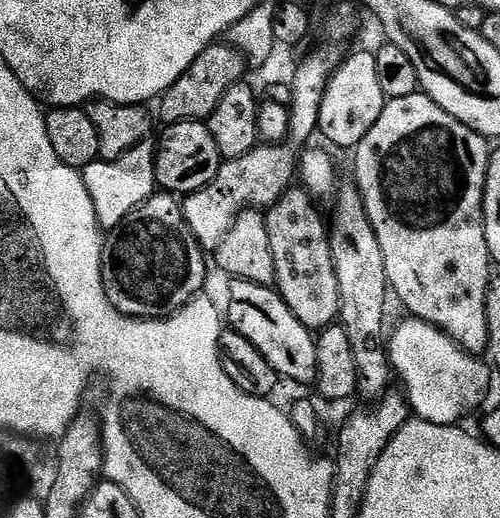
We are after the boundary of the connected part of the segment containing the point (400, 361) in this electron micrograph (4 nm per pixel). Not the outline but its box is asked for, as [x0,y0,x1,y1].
[386,317,480,426]

